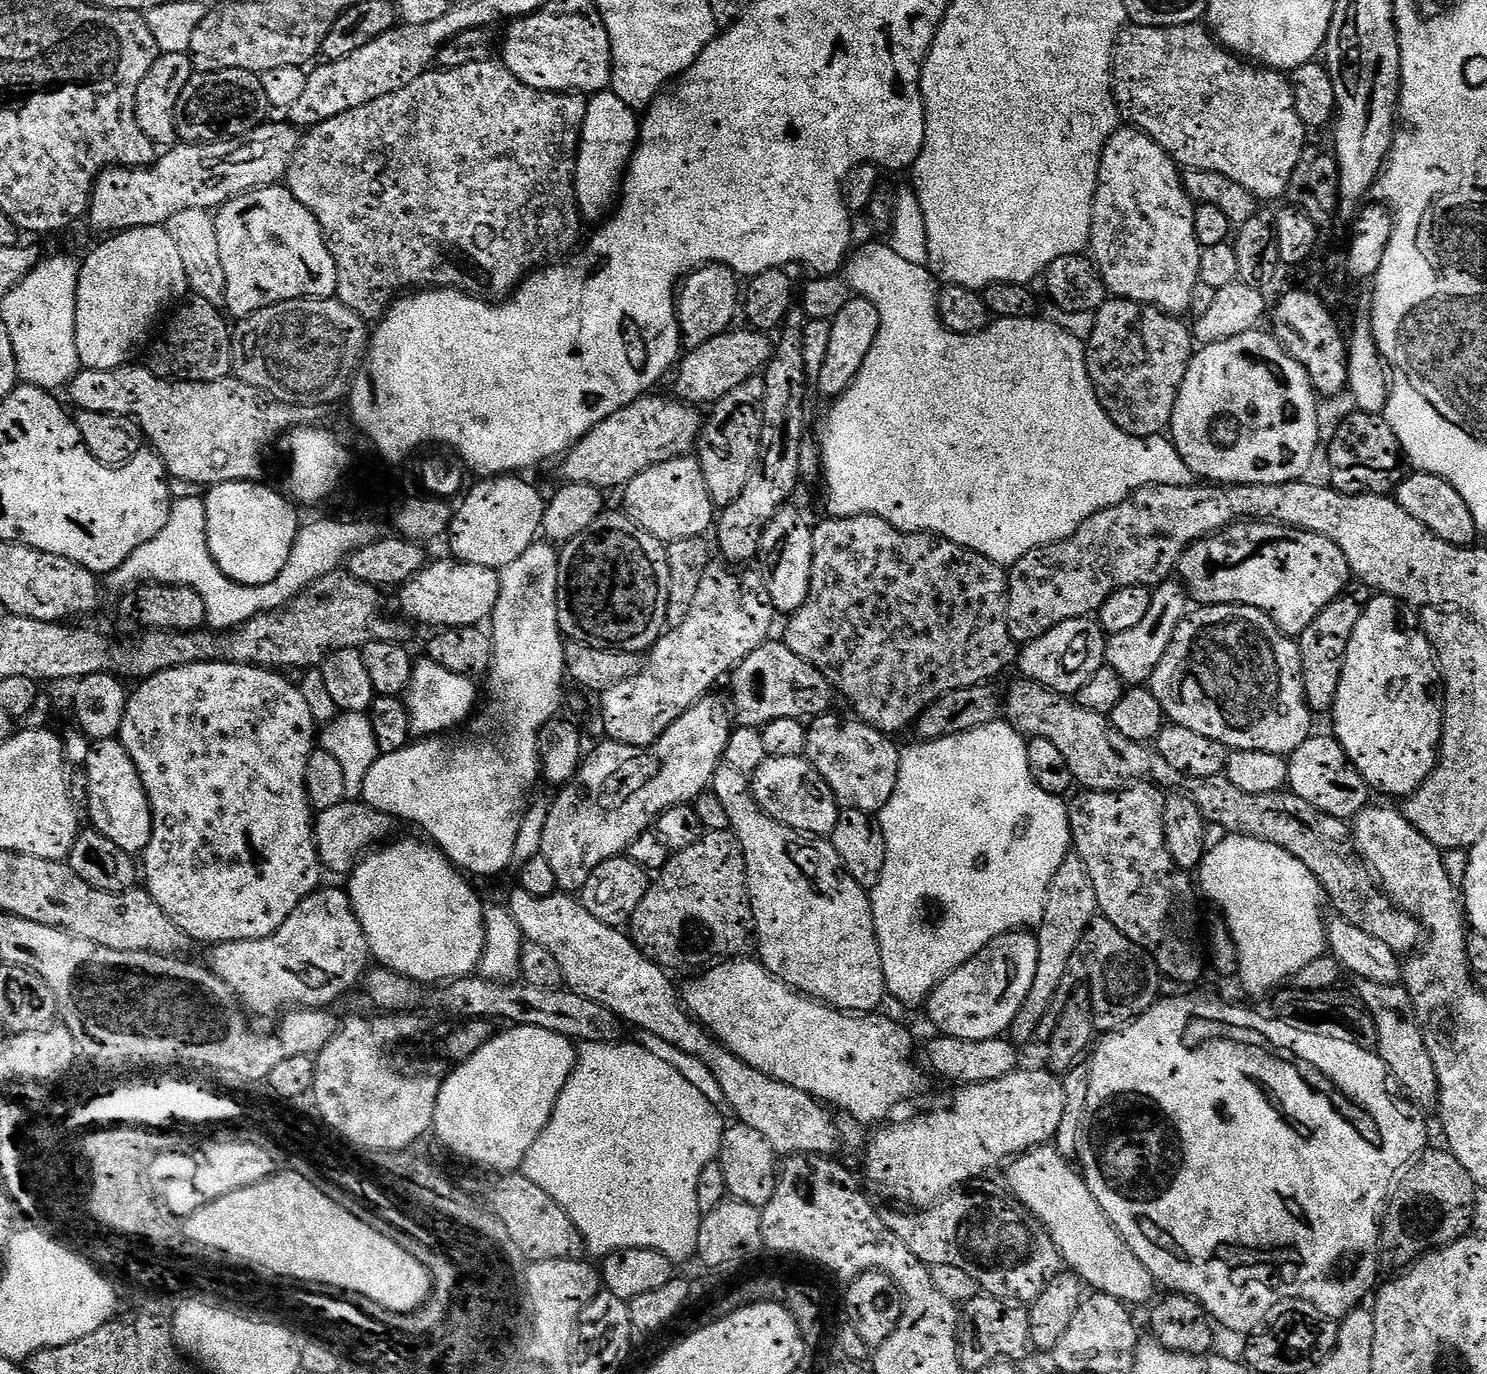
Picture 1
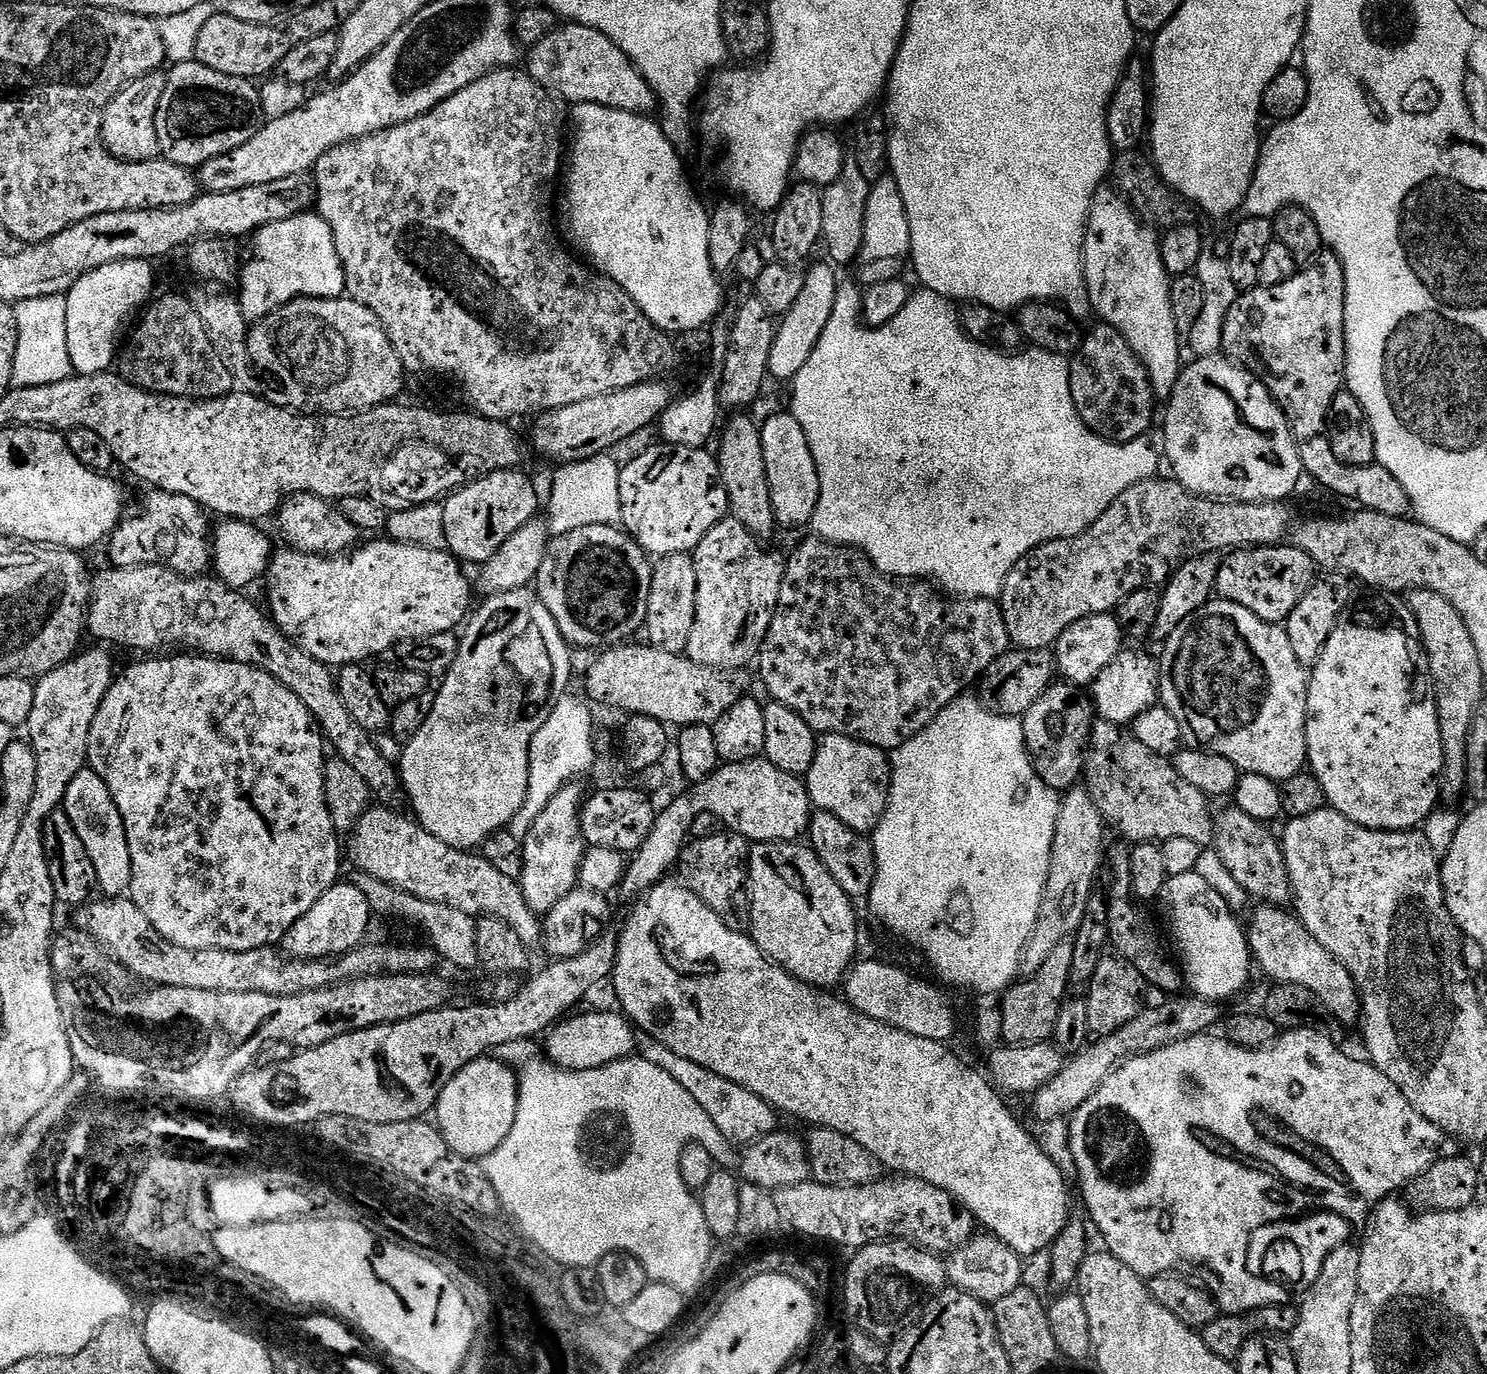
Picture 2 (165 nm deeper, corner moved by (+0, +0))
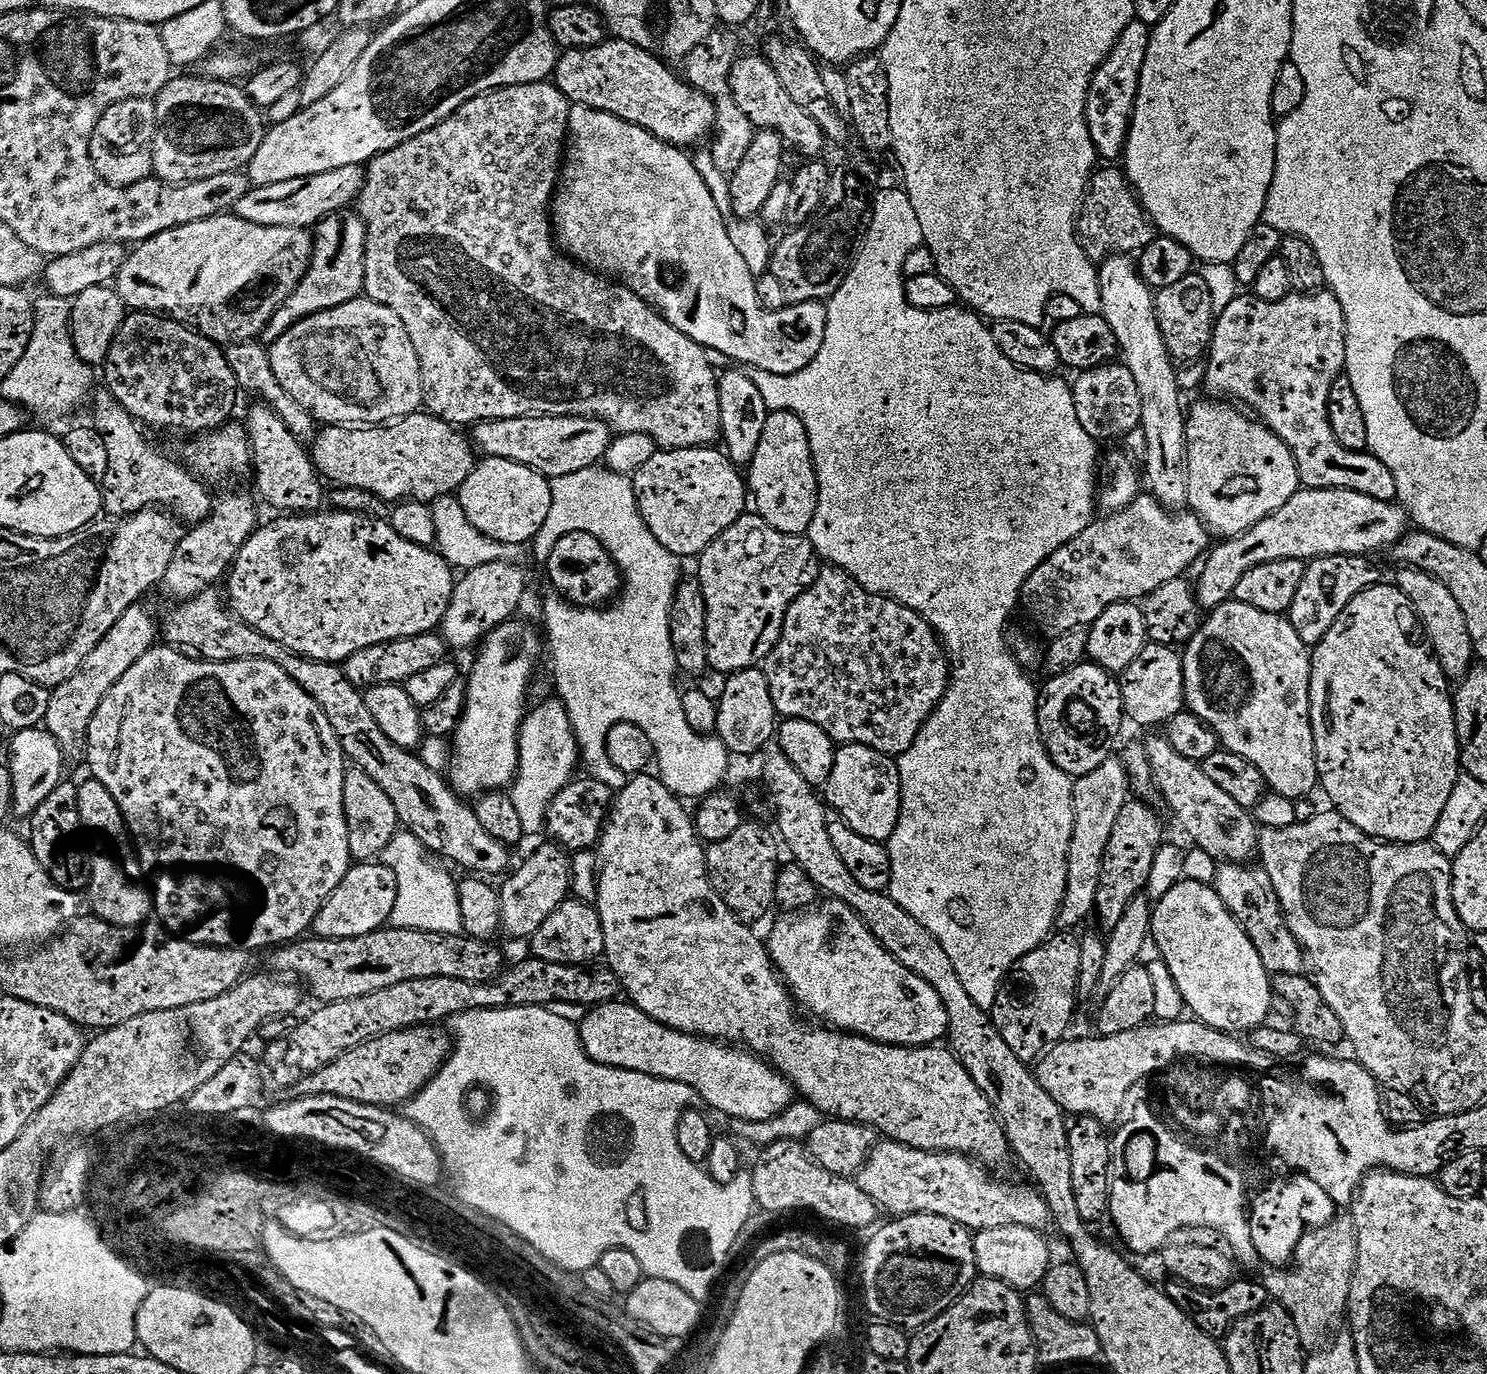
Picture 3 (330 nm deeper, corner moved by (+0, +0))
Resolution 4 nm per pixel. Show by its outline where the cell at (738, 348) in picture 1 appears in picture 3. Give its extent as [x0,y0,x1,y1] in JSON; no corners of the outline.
[470,416,614,478]

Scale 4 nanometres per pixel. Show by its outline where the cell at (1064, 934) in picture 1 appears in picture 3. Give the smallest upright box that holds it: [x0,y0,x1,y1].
[1057,757,1130,930]

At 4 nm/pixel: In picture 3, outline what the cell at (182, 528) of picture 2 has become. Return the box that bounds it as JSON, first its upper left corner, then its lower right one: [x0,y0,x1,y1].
[91,392,214,525]

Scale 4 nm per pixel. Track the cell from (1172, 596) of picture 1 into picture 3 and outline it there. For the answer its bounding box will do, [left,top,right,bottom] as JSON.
[1195,488,1410,610]

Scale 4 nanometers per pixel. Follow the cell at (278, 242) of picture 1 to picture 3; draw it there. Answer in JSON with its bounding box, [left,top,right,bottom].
[262,210,366,346]

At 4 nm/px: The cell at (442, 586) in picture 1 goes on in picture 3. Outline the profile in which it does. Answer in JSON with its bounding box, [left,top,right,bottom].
[226,511,457,665]

